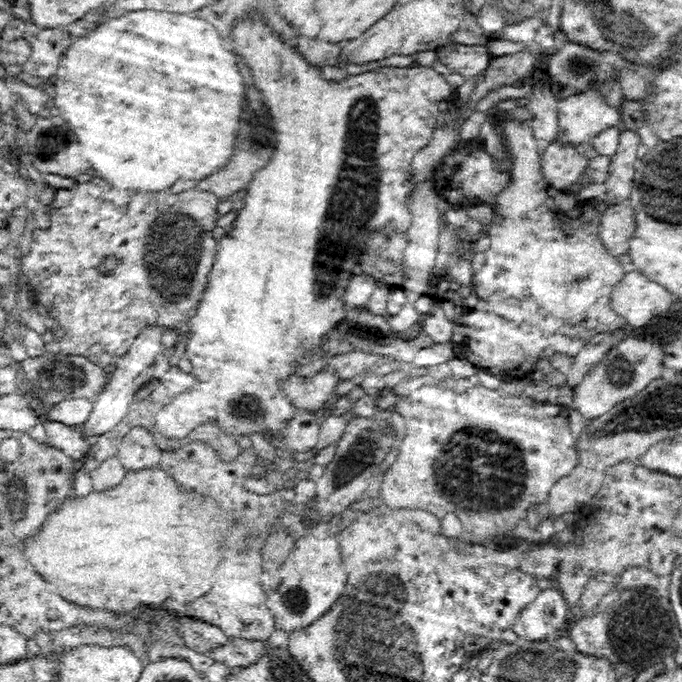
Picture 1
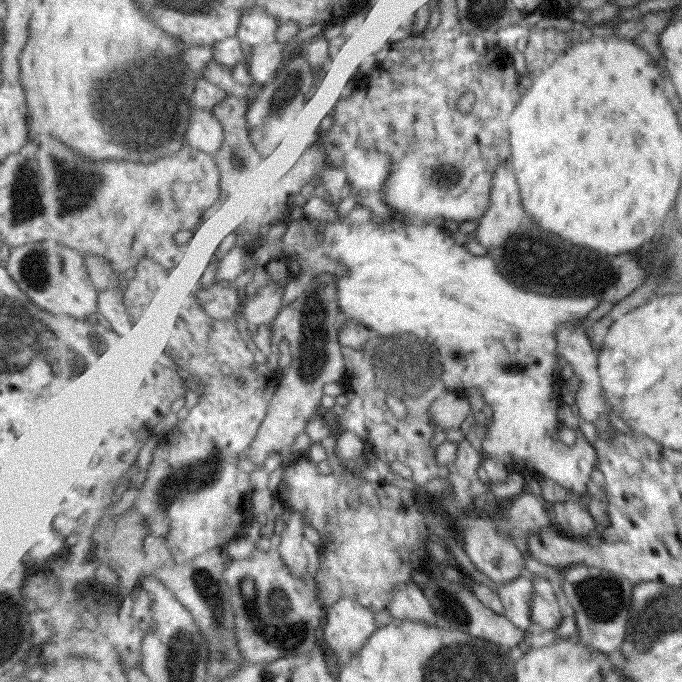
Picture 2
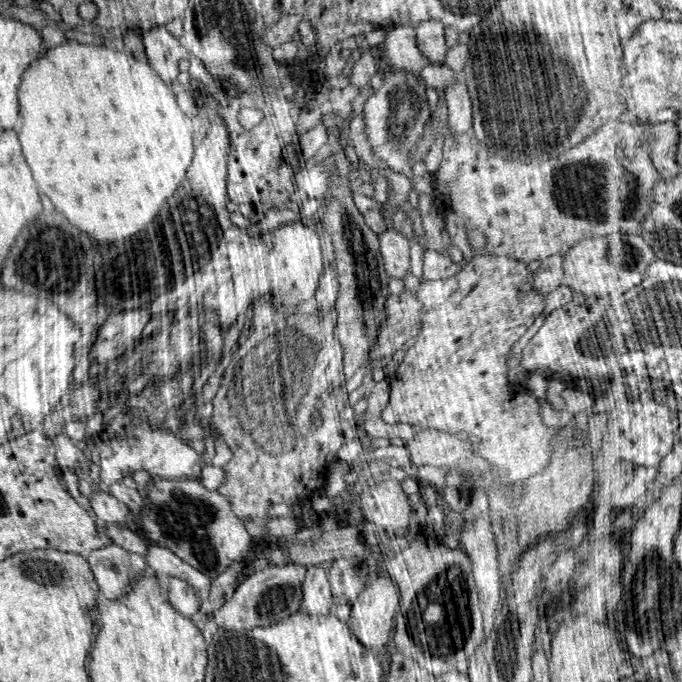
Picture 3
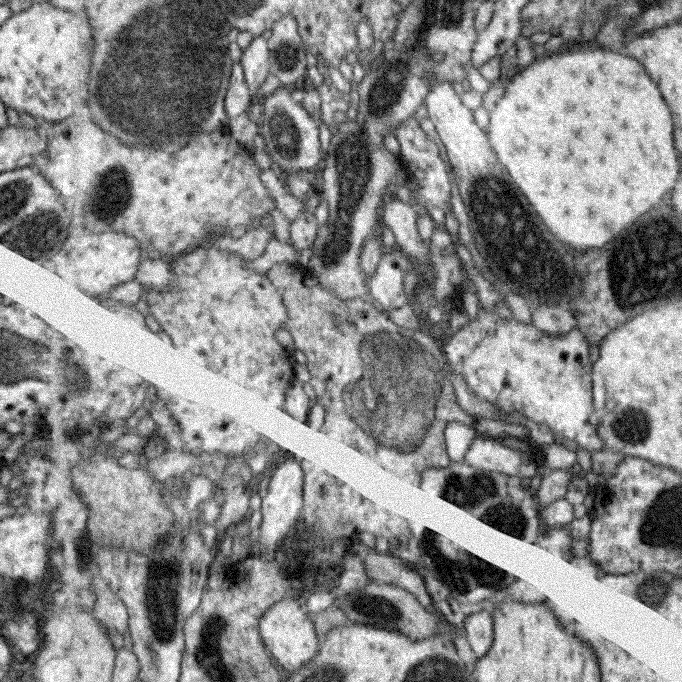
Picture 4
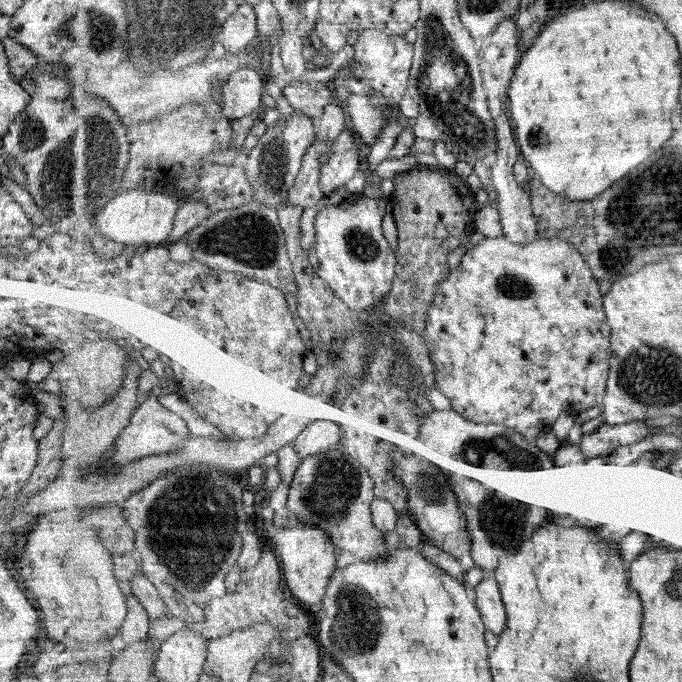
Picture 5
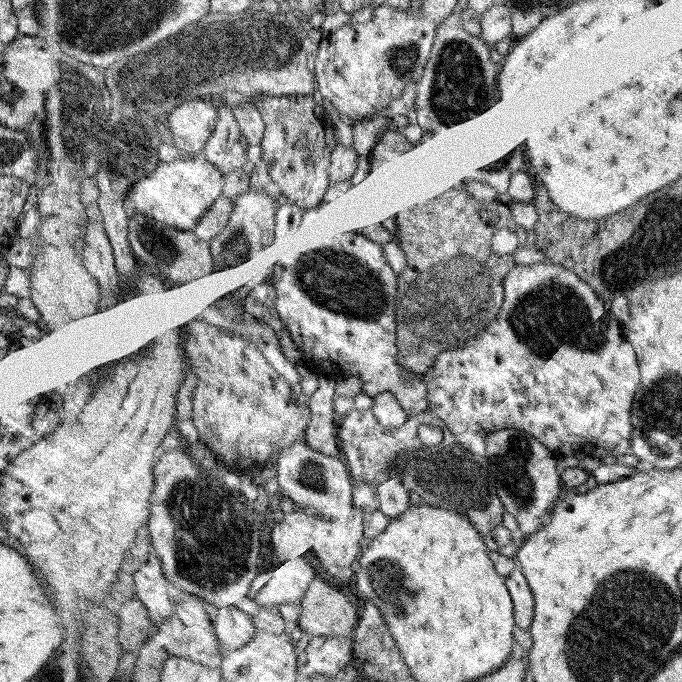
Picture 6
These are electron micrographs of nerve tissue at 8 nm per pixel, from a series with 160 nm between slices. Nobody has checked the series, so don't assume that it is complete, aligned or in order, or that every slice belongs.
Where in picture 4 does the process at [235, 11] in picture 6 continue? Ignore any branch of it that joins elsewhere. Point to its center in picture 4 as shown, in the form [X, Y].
[239, 98]

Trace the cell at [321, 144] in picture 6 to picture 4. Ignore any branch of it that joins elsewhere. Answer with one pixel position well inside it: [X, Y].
[252, 246]

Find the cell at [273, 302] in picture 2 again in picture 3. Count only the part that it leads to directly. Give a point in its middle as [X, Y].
[394, 248]

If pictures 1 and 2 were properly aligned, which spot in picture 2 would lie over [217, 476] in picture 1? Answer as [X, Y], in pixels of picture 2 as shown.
[152, 220]

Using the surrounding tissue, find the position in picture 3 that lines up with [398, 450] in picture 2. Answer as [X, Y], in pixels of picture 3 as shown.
[283, 477]

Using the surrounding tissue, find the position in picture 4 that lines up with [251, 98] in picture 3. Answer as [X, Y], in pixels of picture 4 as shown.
[412, 98]

